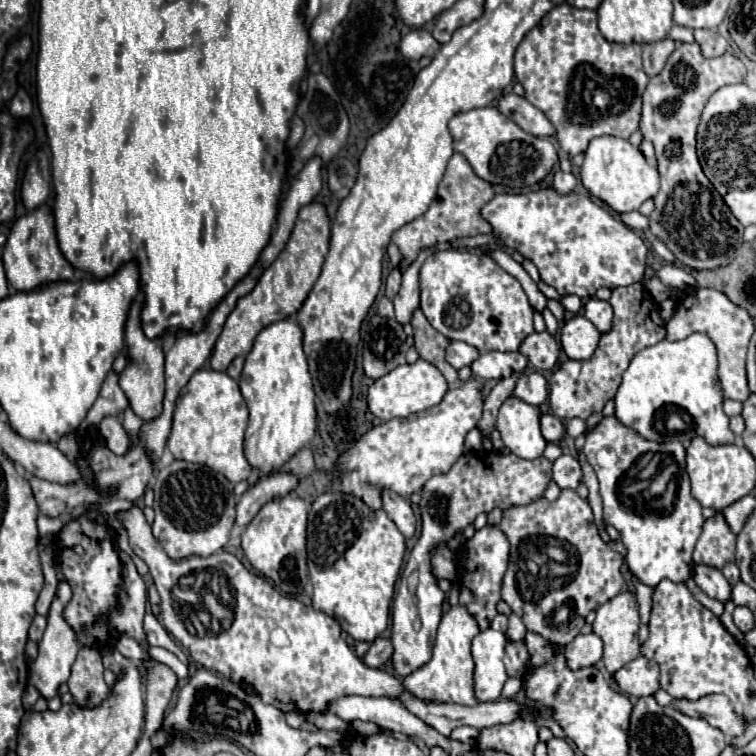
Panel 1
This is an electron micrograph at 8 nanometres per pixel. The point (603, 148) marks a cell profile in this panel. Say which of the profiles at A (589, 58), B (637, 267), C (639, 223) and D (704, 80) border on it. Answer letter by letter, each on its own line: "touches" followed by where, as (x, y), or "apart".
A: touches (603, 135)
B: touches (602, 204)
C: touches (629, 211)
D: touches (659, 180)

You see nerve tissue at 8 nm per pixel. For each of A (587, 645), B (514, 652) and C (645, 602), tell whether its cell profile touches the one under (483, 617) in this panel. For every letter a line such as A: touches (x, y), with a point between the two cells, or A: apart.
A: apart
B: apart
C: apart

